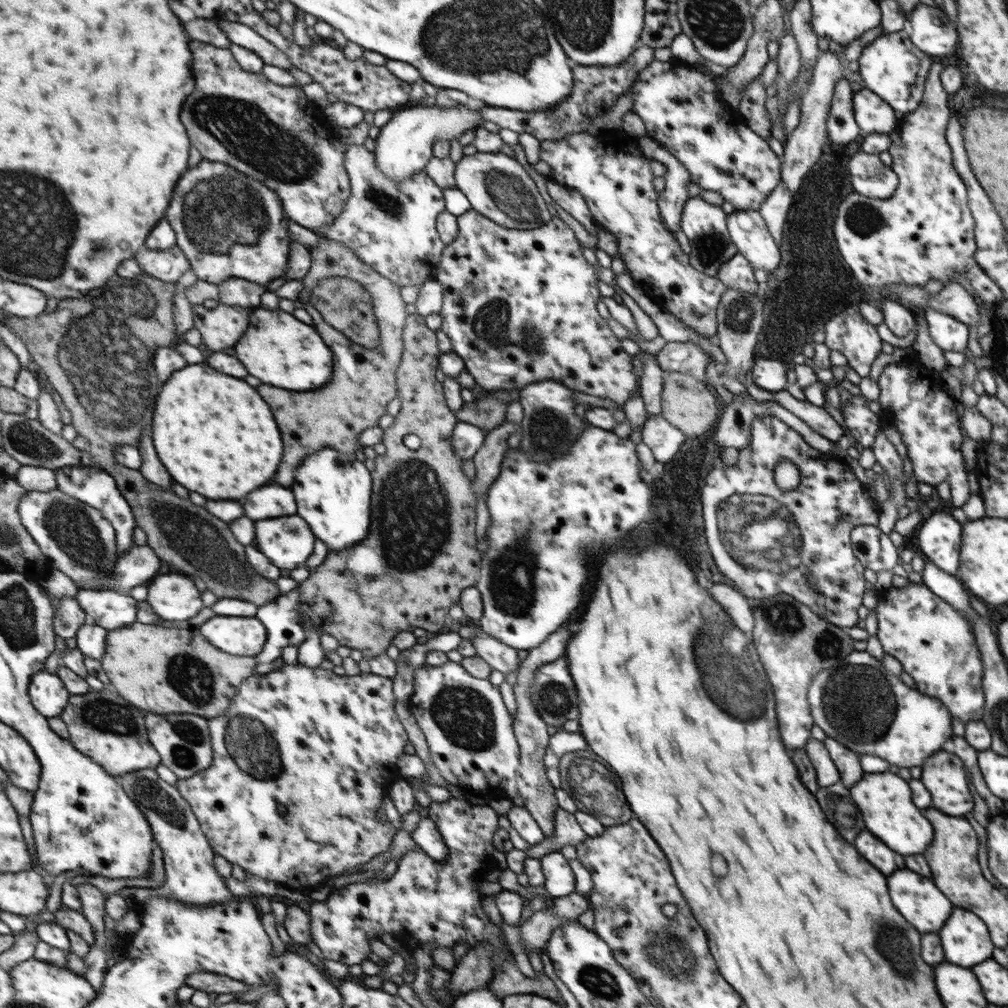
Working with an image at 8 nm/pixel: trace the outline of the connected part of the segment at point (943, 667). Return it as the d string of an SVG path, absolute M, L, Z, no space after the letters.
M923 583L891 586L880 593L874 611L877 617L874 635L883 652L900 662L902 670L913 678L916 689L940 700L953 718L963 724L980 720L984 715L983 664L967 618Z

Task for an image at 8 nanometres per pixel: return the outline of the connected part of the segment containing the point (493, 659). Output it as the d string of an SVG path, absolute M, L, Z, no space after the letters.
M479 631L472 640L476 655L484 660L491 669L498 670L503 674L513 672L519 667L517 659L517 649L503 644L496 637L489 636L488 633Z

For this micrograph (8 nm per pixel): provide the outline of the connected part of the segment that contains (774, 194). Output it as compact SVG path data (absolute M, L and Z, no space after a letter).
M781 180L756 210L763 217L772 239L777 244L782 244L783 225L791 201L792 193L782 185Z

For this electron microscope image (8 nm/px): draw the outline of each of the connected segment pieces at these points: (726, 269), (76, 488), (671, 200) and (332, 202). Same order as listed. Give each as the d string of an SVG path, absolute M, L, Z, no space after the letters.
M739 250L735 256L721 264L715 278L723 282L727 290L741 290L749 295L755 295L757 292L752 266L744 256L741 256Z
M82 464L81 466L59 468L56 470L56 477L58 488L65 492L65 494L98 508L103 513L103 516L111 522L116 528L117 548L120 549L121 554L127 553L127 550L132 551L133 548L137 548L135 540L133 540L133 530L138 526L136 515L133 512L132 505L129 504L124 493L118 487L114 476L111 476L103 469Z
M646 134L638 137L644 155L651 160L657 160L665 166L663 175L665 183L659 198L660 215L664 224L673 232L680 229L680 216L688 199L686 184L689 182L689 173L685 167L658 142Z
M191 40L196 73L195 94L185 102L181 118L189 128L193 146L201 150L207 160L225 162L257 180L265 182L283 201L291 222L295 222L311 231L330 226L347 206L351 192L348 168L345 166L348 145L333 138L315 136L315 128L309 122L309 112L305 112L307 96L300 88L280 86L267 80L265 74L244 70L236 56L227 48Z

